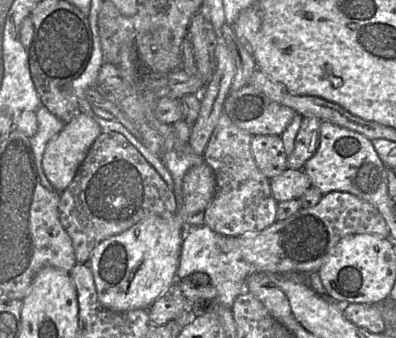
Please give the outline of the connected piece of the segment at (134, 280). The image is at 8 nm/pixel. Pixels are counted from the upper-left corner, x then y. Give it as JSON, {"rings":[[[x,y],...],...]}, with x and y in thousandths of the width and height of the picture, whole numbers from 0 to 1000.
{"rings":[[[449,636],[437,642],[379,639],[323,680],[253,716],[230,749],[222,787],[235,808],[245,876],[255,902],[298,923],[376,914],[447,828],[447,790],[465,698],[465,657]]]}

